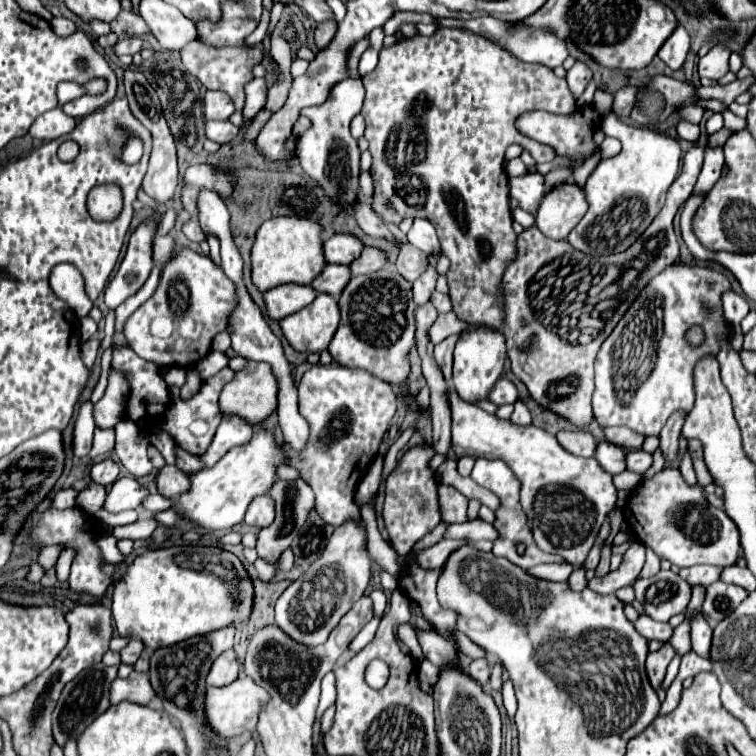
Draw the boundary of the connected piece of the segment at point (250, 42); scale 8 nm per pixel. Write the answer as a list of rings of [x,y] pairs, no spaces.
[[[264,9],[257,29],[245,40],[247,46],[253,46],[263,42],[267,35],[269,21],[270,12]]]

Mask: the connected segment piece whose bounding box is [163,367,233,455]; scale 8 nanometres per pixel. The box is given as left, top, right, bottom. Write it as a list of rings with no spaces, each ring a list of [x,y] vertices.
[[[225,367],[225,369],[221,369],[217,375],[205,379],[203,385],[201,385],[201,389],[199,389],[199,393],[197,393],[195,397],[187,399],[187,401],[171,403],[169,409],[165,411],[165,427],[163,427],[163,429],[165,429],[167,433],[171,433],[171,437],[175,437],[177,443],[179,443],[185,451],[189,451],[191,455],[201,455],[201,453],[209,447],[209,443],[211,443],[211,439],[213,439],[213,435],[215,435],[215,431],[217,431],[217,425],[219,425],[219,421],[221,421],[217,401],[219,401],[219,395],[221,395],[223,387],[225,387],[231,379],[233,379],[233,371],[231,371],[229,367]]]

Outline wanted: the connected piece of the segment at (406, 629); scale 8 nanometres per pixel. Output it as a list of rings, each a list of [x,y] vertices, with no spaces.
[[[399,625],[399,627],[397,627],[397,635],[399,635],[399,639],[411,649],[411,655],[415,657],[415,661],[423,661],[423,653],[421,653],[419,641],[415,639],[413,627],[411,627],[411,625]]]

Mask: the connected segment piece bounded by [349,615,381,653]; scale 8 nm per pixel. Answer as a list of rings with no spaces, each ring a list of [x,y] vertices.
[[[375,615],[375,617],[361,629],[361,633],[359,633],[359,635],[353,639],[353,643],[349,645],[349,649],[351,649],[353,653],[361,651],[361,649],[373,639],[373,635],[375,635],[375,631],[377,631],[377,627],[379,627],[379,621],[381,621],[381,617]]]

